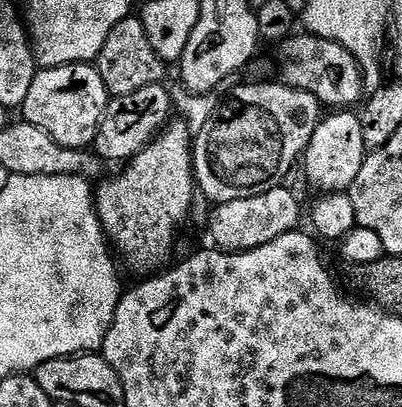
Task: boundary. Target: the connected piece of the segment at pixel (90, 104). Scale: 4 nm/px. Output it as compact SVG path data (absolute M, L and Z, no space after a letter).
M94 63L66 64L36 71L21 106L22 119L41 126L44 137L63 148L83 148L94 145L101 118L107 109L109 93Z

